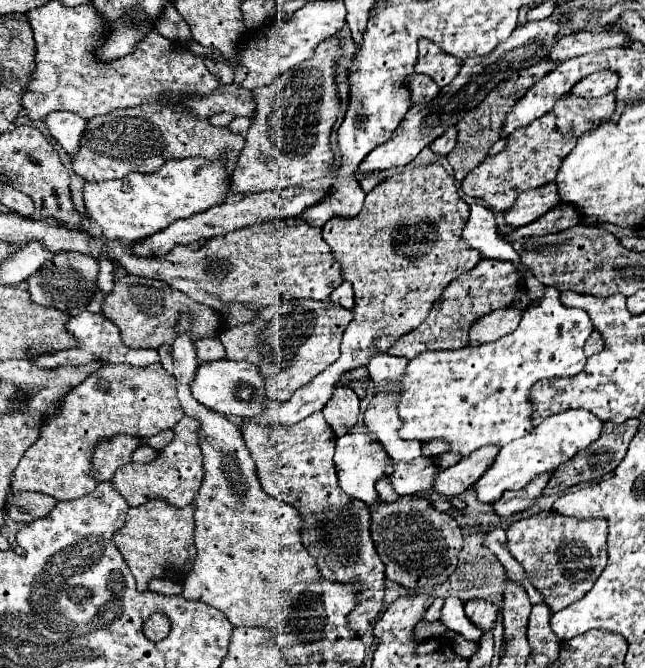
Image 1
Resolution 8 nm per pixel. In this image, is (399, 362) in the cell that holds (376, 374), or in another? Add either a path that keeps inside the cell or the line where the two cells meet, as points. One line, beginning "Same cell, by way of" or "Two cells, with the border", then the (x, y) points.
Same cell, by way of (382, 361)

